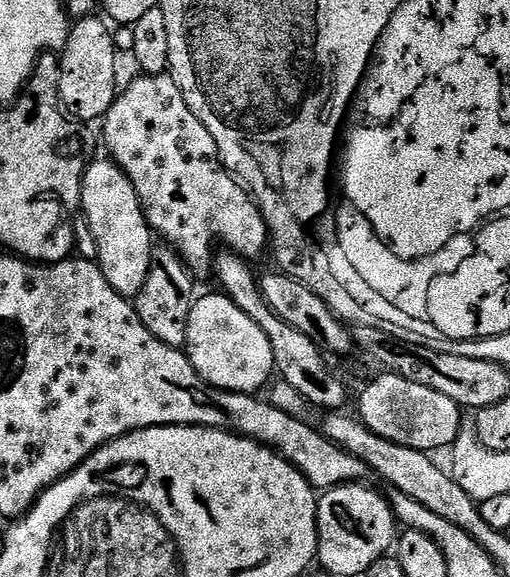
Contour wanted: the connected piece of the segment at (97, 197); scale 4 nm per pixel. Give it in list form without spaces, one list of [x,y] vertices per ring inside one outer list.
[[[112,159],[90,160],[85,166],[81,184],[80,212],[91,223],[97,248],[96,262],[100,265],[107,283],[119,291],[119,295],[136,298],[147,283],[149,268],[153,262],[155,234],[149,228],[141,200],[131,179]]]

